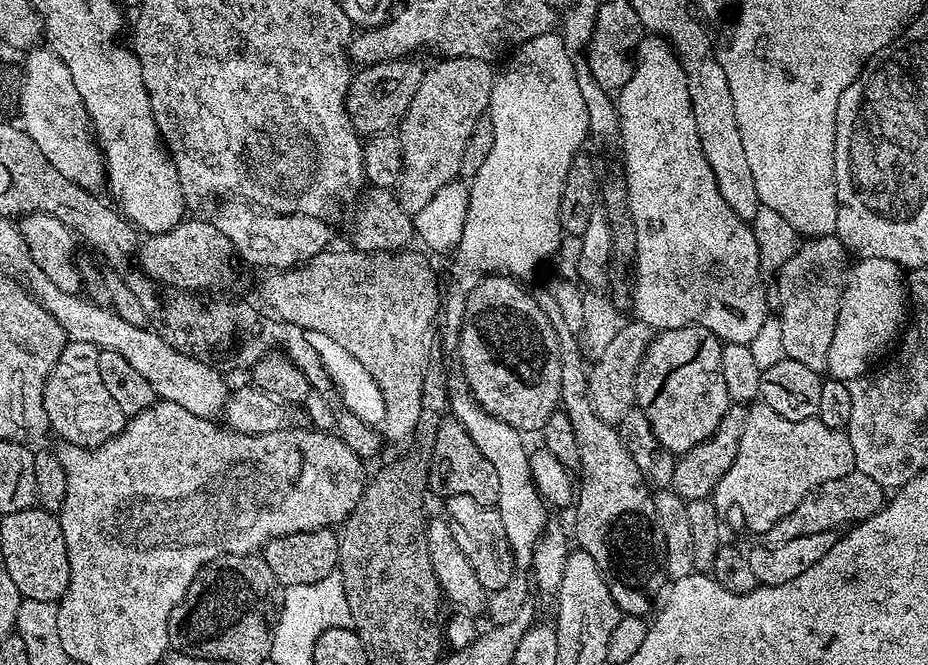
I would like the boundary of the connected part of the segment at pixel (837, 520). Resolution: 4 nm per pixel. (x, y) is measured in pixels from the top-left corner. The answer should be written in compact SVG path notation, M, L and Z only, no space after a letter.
M851 472L842 478L834 478L822 486L813 488L809 496L802 498L802 502L798 502L798 506L794 506L794 510L786 514L786 518L782 518L777 524L770 526L770 530L762 533L762 540L771 546L790 542L790 538L836 532L845 526L870 518L878 509L884 507L885 503L885 489L880 488L878 482L874 482L874 478L866 478L866 474L861 472Z

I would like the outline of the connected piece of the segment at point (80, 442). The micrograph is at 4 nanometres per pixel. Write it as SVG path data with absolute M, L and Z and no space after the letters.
M68 340L62 354L44 379L44 409L48 415L49 429L57 432L61 441L80 448L97 448L123 430L126 417L118 410L118 402L110 398L98 371L98 354L101 349L90 342Z

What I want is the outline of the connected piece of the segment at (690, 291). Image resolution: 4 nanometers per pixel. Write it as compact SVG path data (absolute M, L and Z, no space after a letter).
M649 35L641 39L640 46L634 57L634 67L630 82L619 89L615 97L616 113L620 116L620 130L618 141L624 151L624 169L622 175L628 182L628 211L636 227L636 263L634 265L634 283L632 286L632 302L630 305L635 319L648 324L654 330L665 328L681 328L687 324L701 324L706 326L722 342L740 343L748 345L758 335L762 322L770 318L768 312L768 292L764 289L765 277L760 271L758 242L752 232L749 221L738 218L730 206L726 206L726 198L716 185L714 170L710 170L710 163L703 157L702 146L699 145L698 130L695 129L694 114L691 112L690 90L687 89L687 78L684 73L680 57L673 51L667 39L659 35Z

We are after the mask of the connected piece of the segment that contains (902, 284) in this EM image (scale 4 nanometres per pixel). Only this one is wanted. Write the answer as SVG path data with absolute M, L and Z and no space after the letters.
M886 258L857 259L849 267L844 281L844 293L840 299L834 338L830 342L827 375L833 380L845 382L865 375L893 347L894 341L901 335L900 323L903 320L905 323L906 305L909 300L906 272L899 264Z

